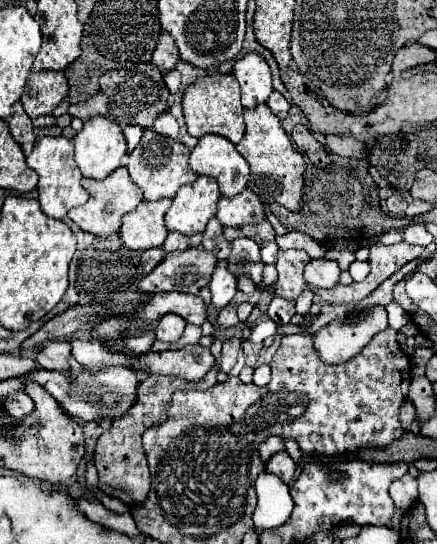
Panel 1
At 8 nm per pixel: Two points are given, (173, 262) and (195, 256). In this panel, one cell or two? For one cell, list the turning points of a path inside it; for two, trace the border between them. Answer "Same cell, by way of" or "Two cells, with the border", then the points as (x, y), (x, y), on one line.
Same cell, by way of (184, 259)

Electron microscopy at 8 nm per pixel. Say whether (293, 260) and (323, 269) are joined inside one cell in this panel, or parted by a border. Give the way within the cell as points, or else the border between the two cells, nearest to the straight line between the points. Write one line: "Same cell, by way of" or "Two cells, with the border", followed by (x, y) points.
Two cells, with the border (308, 287), (307, 283), (304, 281), (303, 272), (305, 266), (311, 261), (311, 259)

